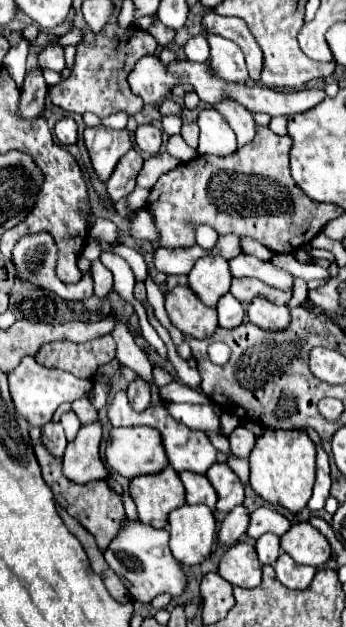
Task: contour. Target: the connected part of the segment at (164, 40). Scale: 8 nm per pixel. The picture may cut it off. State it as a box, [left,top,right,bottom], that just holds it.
[148,22,174,46]

